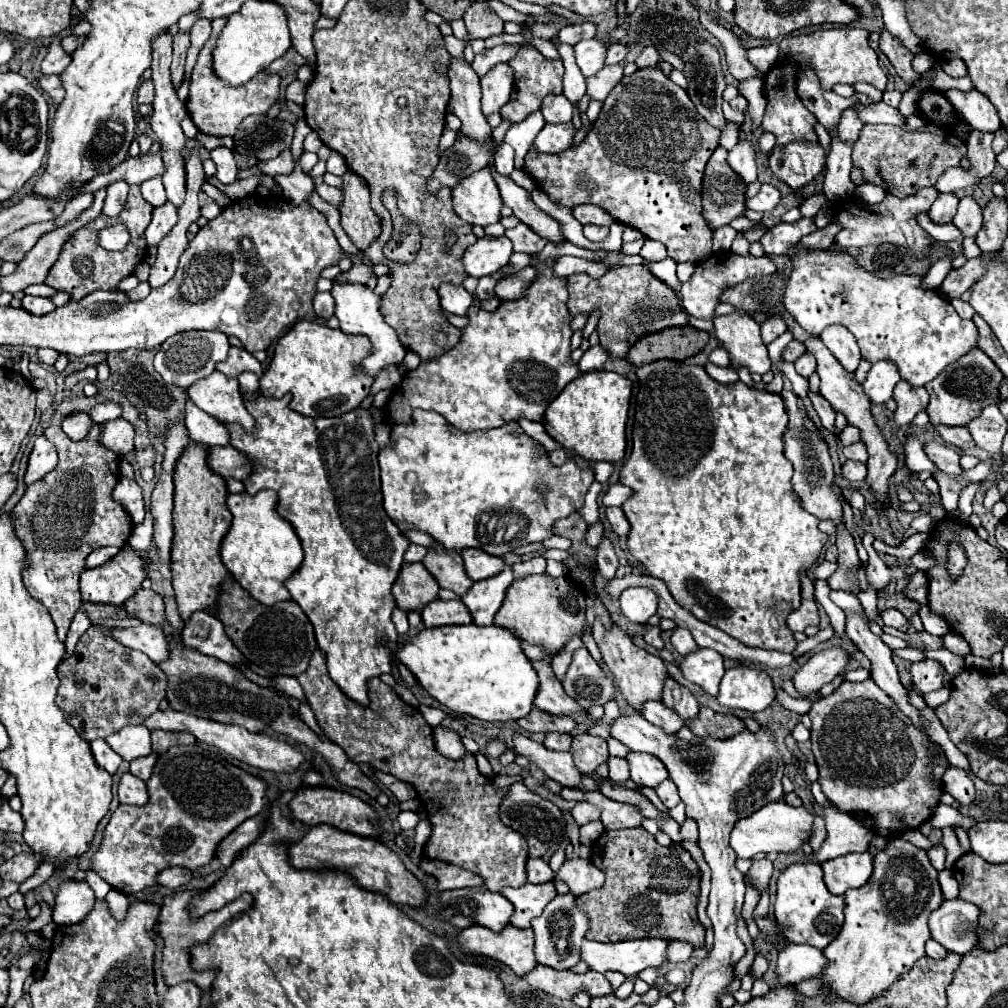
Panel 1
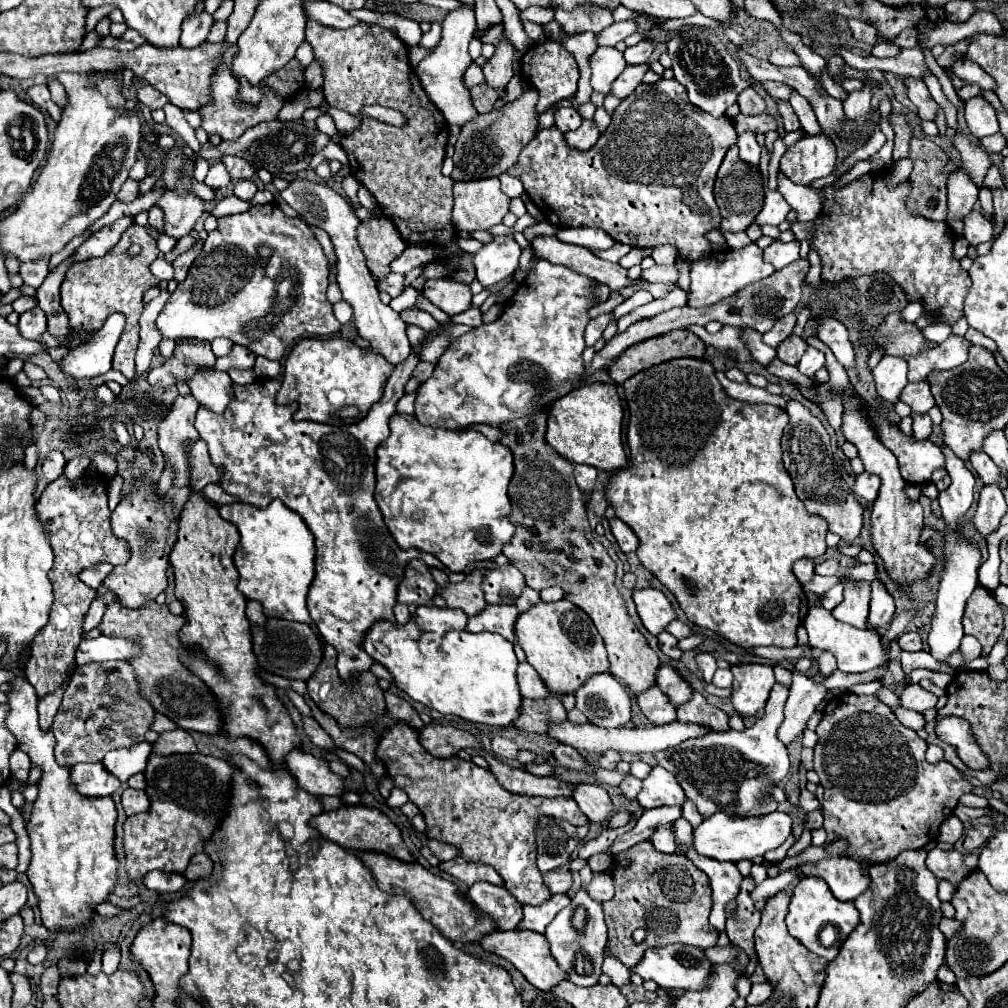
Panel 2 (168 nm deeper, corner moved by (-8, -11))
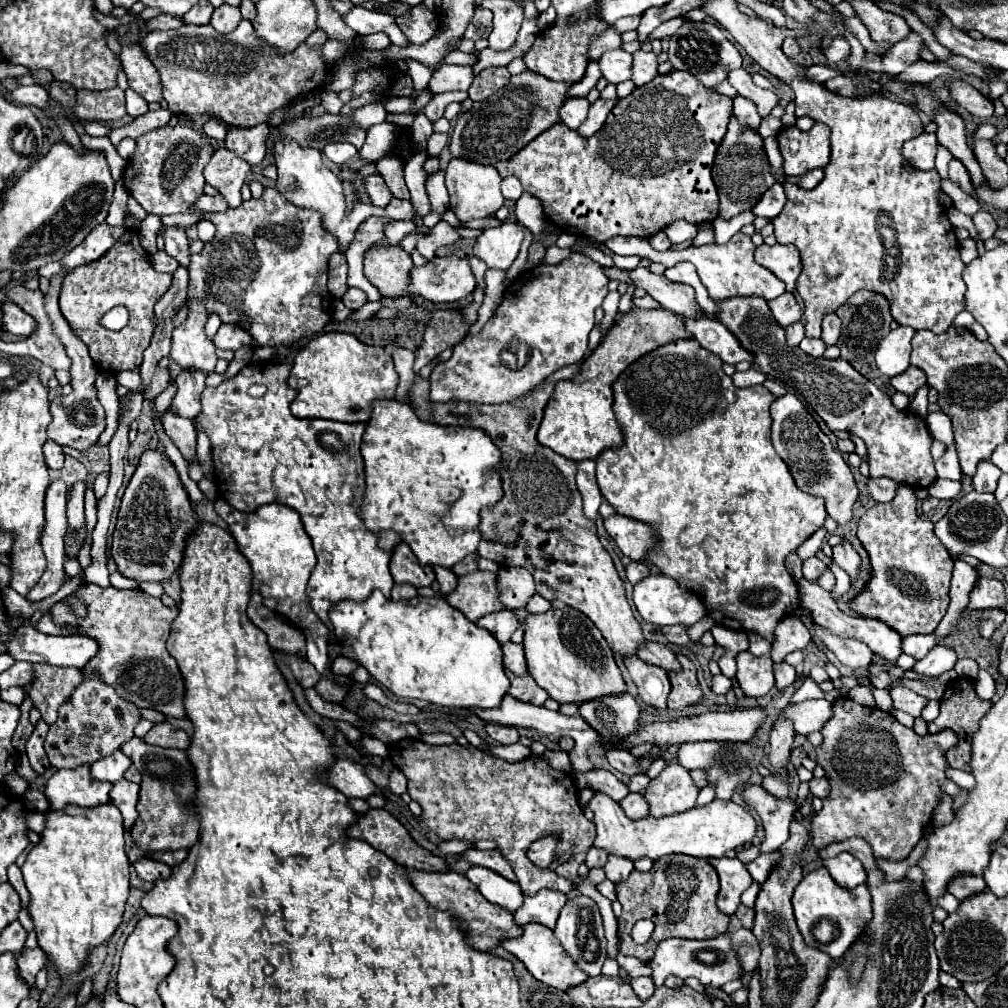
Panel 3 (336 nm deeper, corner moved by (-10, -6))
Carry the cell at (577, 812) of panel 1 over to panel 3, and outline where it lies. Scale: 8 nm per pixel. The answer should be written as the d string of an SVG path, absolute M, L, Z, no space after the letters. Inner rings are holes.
M628 794L620 806L624 808L626 816L630 818L642 818L642 816L648 816L648 802L642 794Z

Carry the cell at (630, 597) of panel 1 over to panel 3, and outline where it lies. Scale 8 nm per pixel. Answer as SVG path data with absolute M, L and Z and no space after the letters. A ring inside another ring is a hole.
M658 574L658 576L646 576L644 580L640 580L634 586L634 594L632 594L634 606L638 610L638 614L646 620L652 622L656 626L668 626L668 624L694 624L698 622L702 616L706 616L706 606L700 598L696 598L696 594L690 594L690 590L684 590L678 586L678 582L670 576Z

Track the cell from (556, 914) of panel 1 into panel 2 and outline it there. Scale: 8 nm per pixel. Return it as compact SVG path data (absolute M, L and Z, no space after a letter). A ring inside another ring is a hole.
M580 889L568 907L564 907L552 923L546 927L544 937L550 943L552 957L556 959L558 967L568 975L572 983L578 985L596 985L598 977L602 975L602 951L606 947L606 923L602 915L602 907L598 901L590 899L584 889Z

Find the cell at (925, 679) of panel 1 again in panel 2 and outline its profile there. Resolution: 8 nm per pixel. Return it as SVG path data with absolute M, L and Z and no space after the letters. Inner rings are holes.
M910 683L902 693L900 693L900 699L902 699L902 705L906 709L912 709L912 711L918 711L918 713L924 713L926 709L934 707L938 697L924 689L920 683Z

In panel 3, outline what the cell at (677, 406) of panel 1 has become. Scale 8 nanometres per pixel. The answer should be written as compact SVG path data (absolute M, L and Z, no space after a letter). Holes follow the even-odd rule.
M694 338L676 340L670 344L658 346L650 354L640 356L636 362L632 362L616 378L616 382L612 384L612 390L614 390L616 420L620 424L624 424L624 444L618 448L604 450L596 458L596 476L598 476L598 486L600 486L602 496L610 502L610 506L616 508L618 514L646 522L658 532L660 546L648 554L648 560L652 564L656 564L662 570L662 574L676 578L682 588L690 590L694 594L700 594L702 602L708 608L708 614L714 618L716 624L722 624L726 628L740 630L740 632L744 632L744 630L746 632L758 632L768 642L772 642L772 634L774 634L776 624L782 618L790 616L800 606L798 586L796 586L796 580L786 572L784 558L790 552L794 552L816 528L820 528L824 524L824 518L828 516L820 496L810 496L810 494L796 488L792 474L788 472L788 466L778 458L776 450L772 448L772 442L770 442L770 426L772 426L770 402L774 402L774 396L764 386L750 386L750 388L734 386L732 378L726 376L722 370L722 360L718 356L710 354L708 350L702 350L702 346L698 346L698 342L694 342Z

